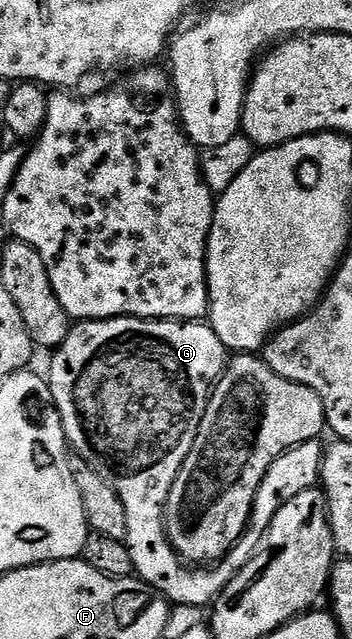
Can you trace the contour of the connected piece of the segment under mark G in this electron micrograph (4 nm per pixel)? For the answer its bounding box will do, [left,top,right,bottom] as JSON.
[47,318,325,608]

